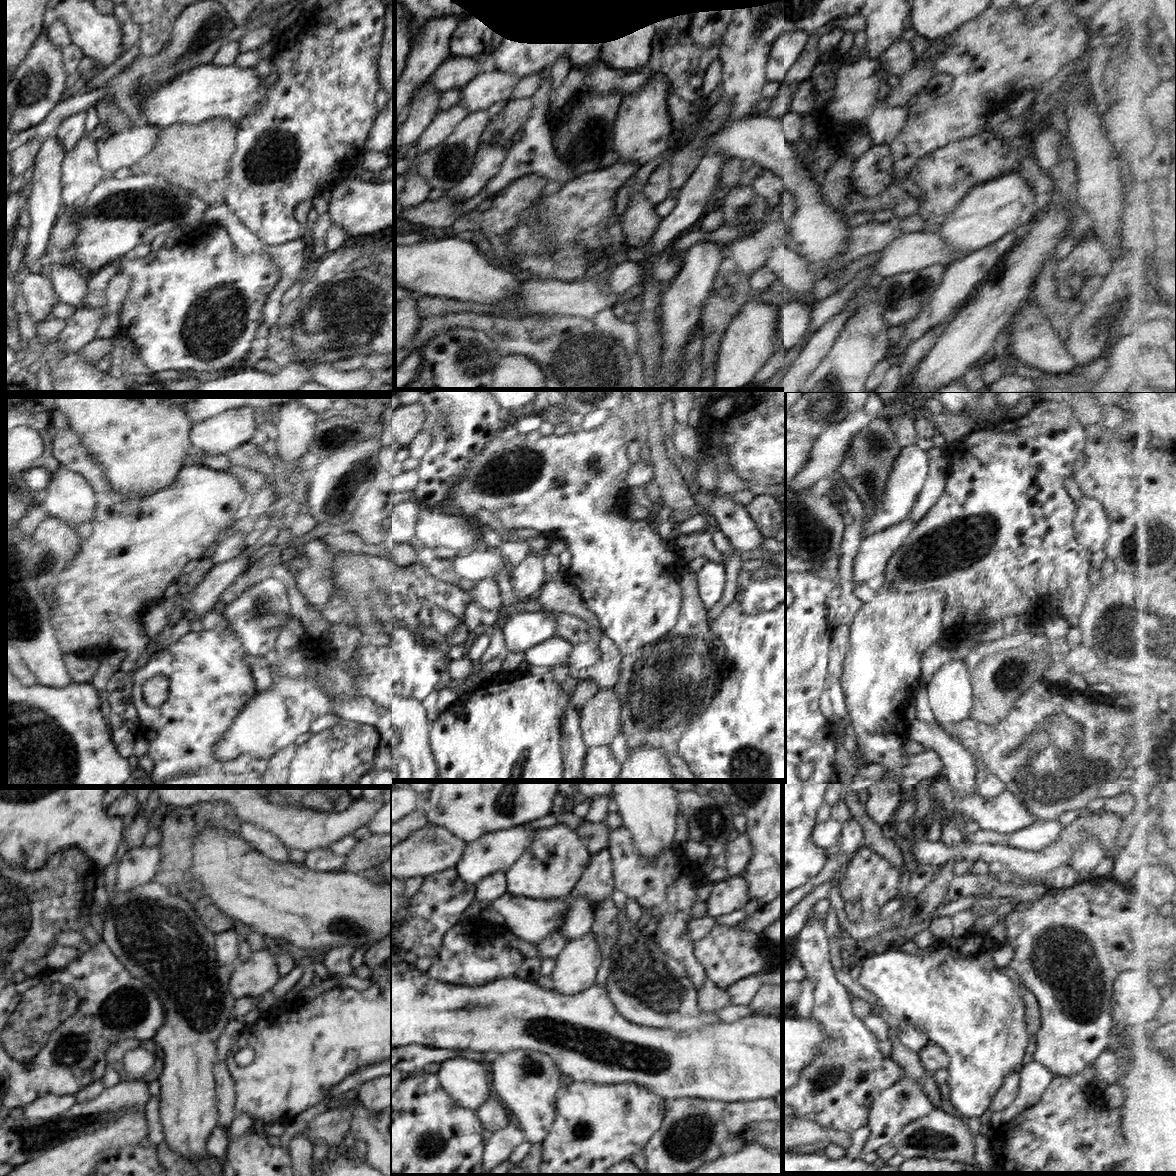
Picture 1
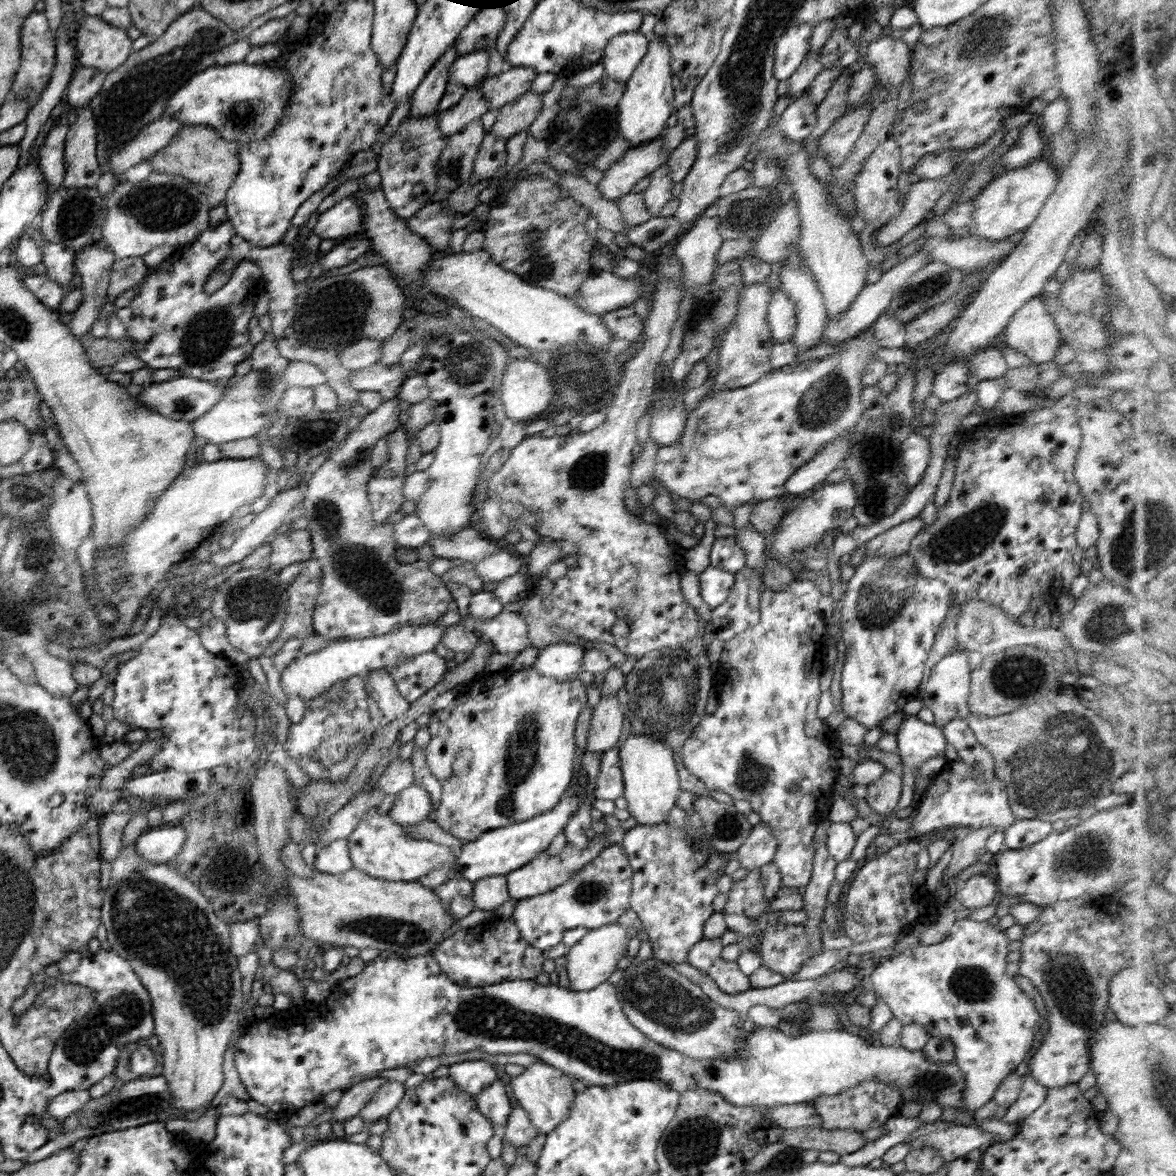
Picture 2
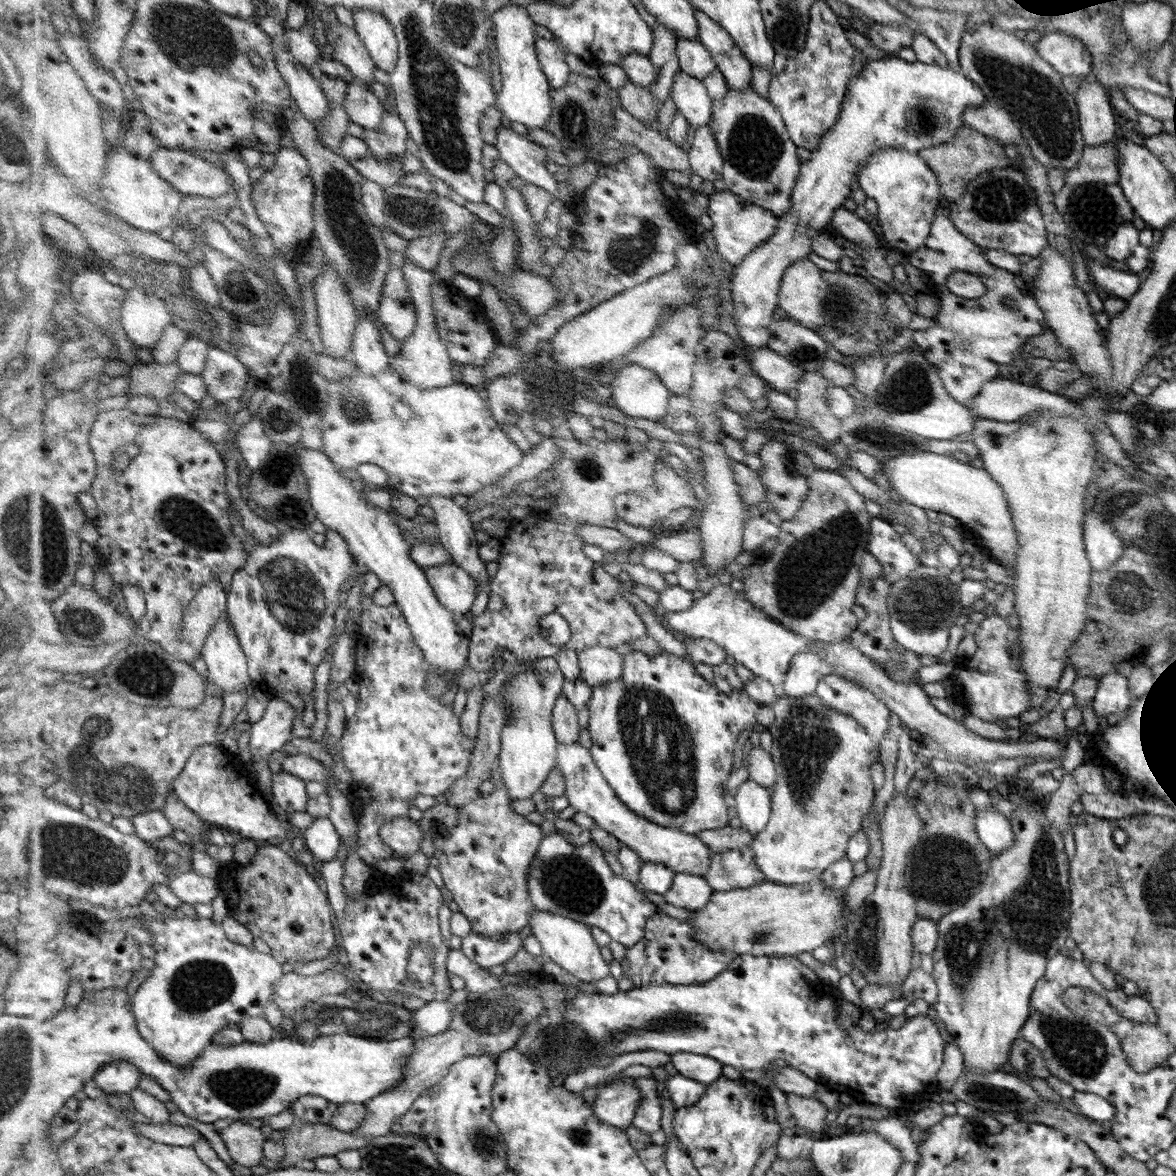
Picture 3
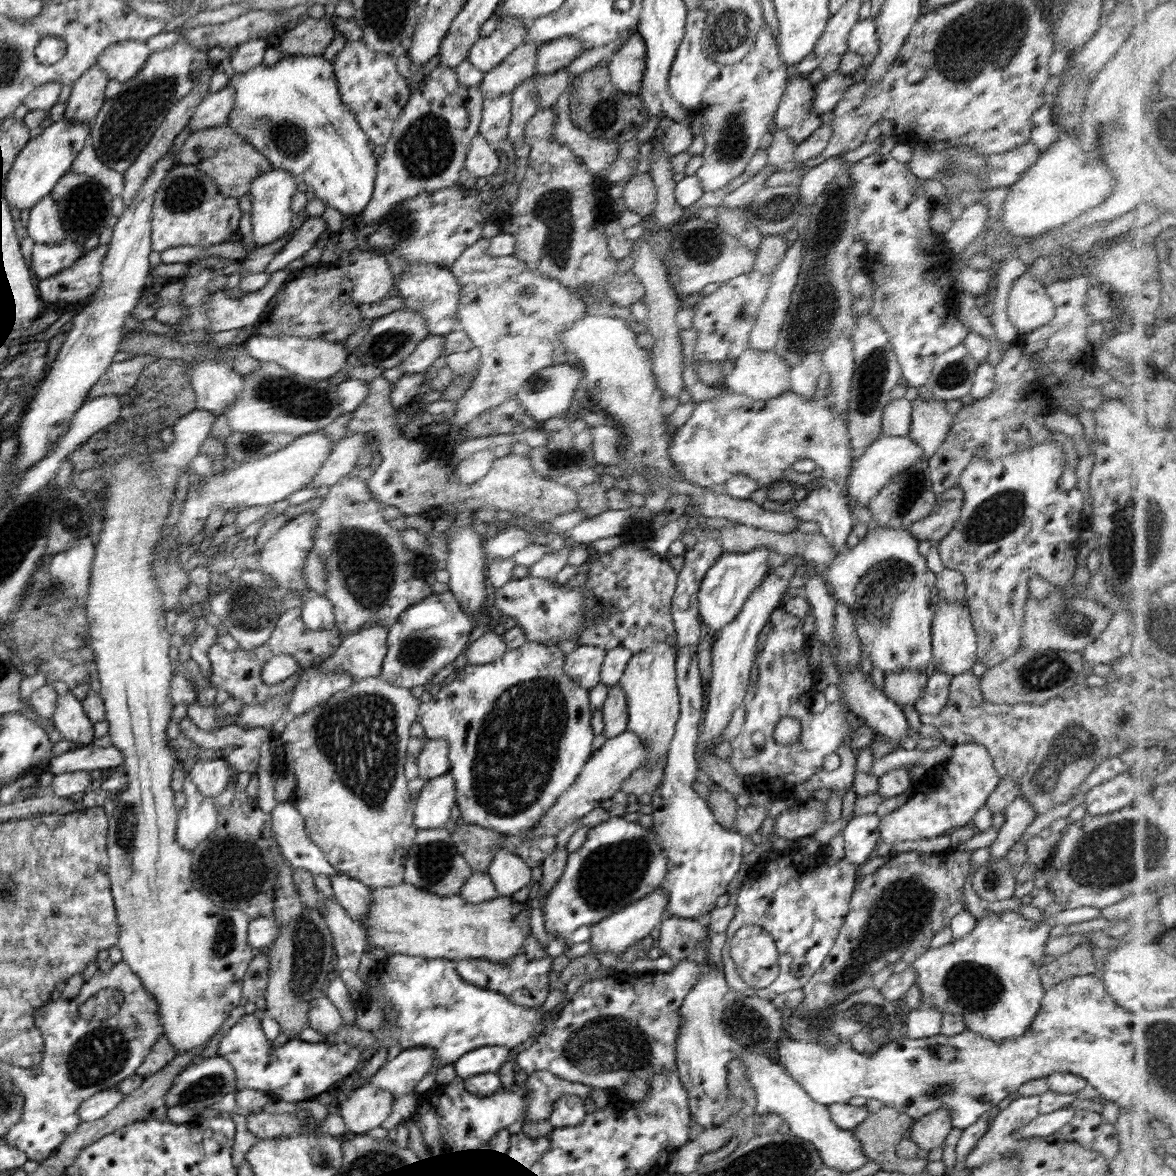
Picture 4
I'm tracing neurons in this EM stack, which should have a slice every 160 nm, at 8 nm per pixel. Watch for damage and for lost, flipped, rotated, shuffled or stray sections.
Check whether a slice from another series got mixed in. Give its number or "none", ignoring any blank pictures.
none

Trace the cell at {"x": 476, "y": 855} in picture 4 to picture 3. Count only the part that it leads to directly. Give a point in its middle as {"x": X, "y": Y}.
{"x": 718, "y": 841}

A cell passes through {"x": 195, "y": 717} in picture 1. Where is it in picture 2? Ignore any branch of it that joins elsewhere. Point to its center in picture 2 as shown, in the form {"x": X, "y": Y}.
{"x": 174, "y": 686}

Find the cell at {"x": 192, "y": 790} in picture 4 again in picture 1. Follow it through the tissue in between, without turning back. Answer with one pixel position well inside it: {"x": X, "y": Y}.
{"x": 139, "y": 866}

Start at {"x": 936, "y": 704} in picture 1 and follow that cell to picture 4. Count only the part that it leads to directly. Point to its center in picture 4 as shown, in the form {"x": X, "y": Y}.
{"x": 954, "y": 640}

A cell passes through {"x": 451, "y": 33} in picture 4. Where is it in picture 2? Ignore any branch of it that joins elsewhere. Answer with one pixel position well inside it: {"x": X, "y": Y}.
{"x": 425, "y": 101}

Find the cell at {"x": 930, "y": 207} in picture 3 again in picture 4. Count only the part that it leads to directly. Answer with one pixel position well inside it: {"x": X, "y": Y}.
{"x": 271, "y": 193}

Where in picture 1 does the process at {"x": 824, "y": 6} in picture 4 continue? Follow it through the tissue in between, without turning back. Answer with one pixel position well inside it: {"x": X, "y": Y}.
{"x": 785, "y": 49}

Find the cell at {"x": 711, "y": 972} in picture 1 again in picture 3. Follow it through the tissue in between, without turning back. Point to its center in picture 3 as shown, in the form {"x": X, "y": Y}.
{"x": 490, "y": 952}

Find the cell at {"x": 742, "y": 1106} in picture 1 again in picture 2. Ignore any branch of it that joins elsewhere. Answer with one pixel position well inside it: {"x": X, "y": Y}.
{"x": 794, "y": 1116}

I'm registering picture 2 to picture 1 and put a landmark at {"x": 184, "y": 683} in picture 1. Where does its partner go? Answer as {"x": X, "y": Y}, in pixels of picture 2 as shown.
{"x": 177, "y": 677}

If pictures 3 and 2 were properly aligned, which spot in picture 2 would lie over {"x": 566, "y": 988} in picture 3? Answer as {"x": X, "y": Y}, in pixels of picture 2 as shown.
{"x": 609, "y": 988}

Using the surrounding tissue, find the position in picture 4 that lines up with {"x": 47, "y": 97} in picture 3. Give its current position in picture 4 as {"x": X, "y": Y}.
{"x": 1128, "y": 97}

